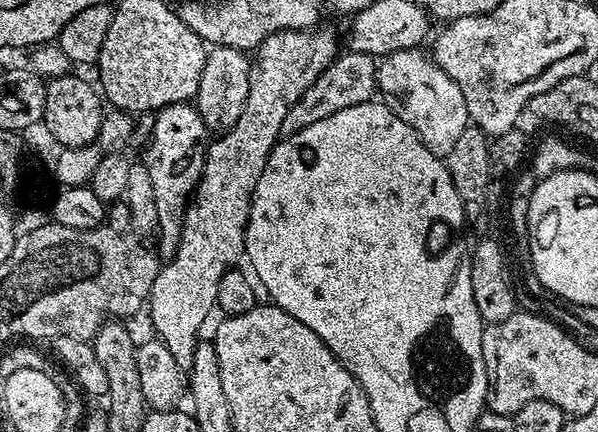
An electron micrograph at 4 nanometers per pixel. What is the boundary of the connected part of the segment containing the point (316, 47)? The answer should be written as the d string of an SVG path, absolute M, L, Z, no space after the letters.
M320 25L309 31L278 31L273 37L267 37L261 46L256 47L251 59L249 73L249 97L245 97L245 109L241 109L241 117L237 117L237 125L218 137L210 140L203 172L195 194L187 204L187 214L183 216L183 233L179 238L179 248L160 266L159 276L153 281L153 289L145 304L151 310L151 323L155 326L154 334L173 353L173 363L181 370L190 372L193 365L195 347L201 341L199 330L203 322L217 307L217 285L225 273L236 266L240 258L244 258L247 249L247 222L251 212L253 193L257 189L257 181L261 181L261 173L265 173L265 161L269 161L269 153L281 138L281 121L285 121L285 113L293 109L293 105L321 77L324 69L340 54L339 39L326 25Z

